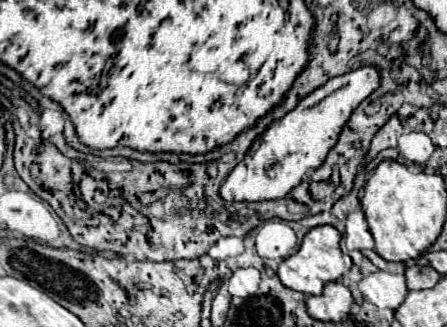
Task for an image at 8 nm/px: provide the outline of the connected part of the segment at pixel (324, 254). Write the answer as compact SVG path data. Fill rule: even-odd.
M329 224L311 228L305 234L299 250L295 254L291 254L289 258L285 258L281 262L281 266L279 266L279 270L277 270L283 286L287 286L291 290L297 290L297 292L303 292L303 294L309 296L309 294L321 294L323 286L327 282L339 280L353 265L350 256L341 252L339 240L341 240L341 234Z

